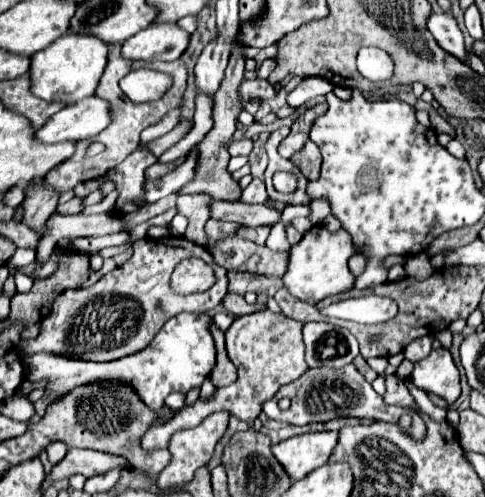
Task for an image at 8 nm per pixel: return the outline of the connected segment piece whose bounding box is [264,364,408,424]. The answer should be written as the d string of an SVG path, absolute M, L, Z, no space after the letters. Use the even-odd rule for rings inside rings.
M346 364L344 368L310 368L306 370L298 380L284 386L276 398L268 400L264 404L264 412L272 420L288 422L288 424L310 424L310 422L328 422L332 418L344 418L344 416L356 416L356 418L368 418L368 420L384 420L384 422L398 422L402 414L406 414L406 408L400 406L388 406L384 404L382 396L374 392L370 382L356 370L354 364ZM288 396L290 408L280 410L278 398Z

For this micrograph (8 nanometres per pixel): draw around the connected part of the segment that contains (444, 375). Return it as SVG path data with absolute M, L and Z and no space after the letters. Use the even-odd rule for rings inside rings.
M448 348L432 350L424 360L418 360L412 380L422 390L438 394L448 404L454 404L460 396L460 372Z

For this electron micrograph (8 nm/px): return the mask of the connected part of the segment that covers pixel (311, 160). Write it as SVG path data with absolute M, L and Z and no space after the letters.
M304 146L304 148L292 158L292 162L302 170L302 174L310 176L310 180L316 180L316 176L320 174L320 156L318 156L318 152L314 154L312 148L308 148L308 146Z

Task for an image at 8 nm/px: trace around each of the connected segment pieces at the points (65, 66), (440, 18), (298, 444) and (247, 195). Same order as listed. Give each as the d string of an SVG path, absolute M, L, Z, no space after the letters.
M66 32L64 36L60 36L60 40L56 40L56 44L50 44L48 48L32 56L30 64L32 94L48 102L60 100L62 96L64 104L74 104L82 98L92 96L100 82L100 76L104 74L108 50L110 46L96 36L76 36L74 32Z
M450 12L430 14L428 16L428 30L432 32L432 36L440 44L440 48L444 48L446 52L450 52L452 56L456 56L460 60L466 58L468 52L464 48L462 32L460 32L460 28L458 28L458 24Z
M338 430L302 434L272 446L272 452L278 458L278 462L284 464L286 472L294 480L300 480L328 462L336 442L338 442Z
M253 178L247 188L242 191L240 200L248 204L268 204L268 195L264 182L258 178Z

